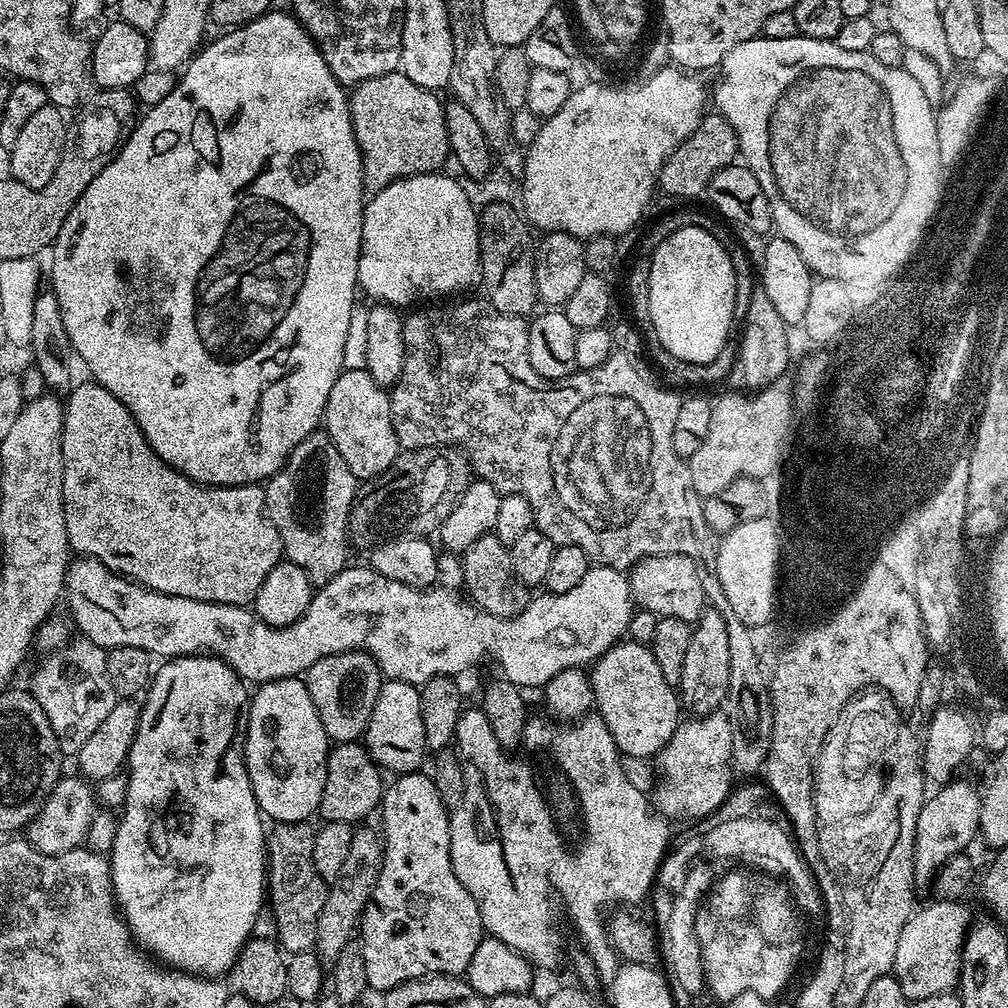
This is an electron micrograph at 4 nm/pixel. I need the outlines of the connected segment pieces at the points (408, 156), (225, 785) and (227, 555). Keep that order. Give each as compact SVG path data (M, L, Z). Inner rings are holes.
M397 70L361 80L349 95L352 125L363 160L365 191L375 194L396 180L431 175L449 159L445 112L437 93L414 84Z
M174 656L165 659L161 664L164 665L161 668L159 665L153 671L152 679L143 693L140 720L136 723L136 736L128 750L128 789L123 809L119 813L120 825L112 836L112 852L110 851L112 891L119 905L118 911L127 924L133 941L145 953L151 954L161 965L173 970L190 972L193 976L220 978L225 975L223 972L231 973L235 969L236 958L241 948L253 939L255 932L252 931L256 928L260 907L265 907L266 904L266 824L254 798L254 790L250 786L250 778L244 765L244 737L248 734L246 709L250 703L250 692L247 692L249 689L239 674L217 656Z
M95 382L87 383L80 385L77 383L67 393L67 395L69 394L68 400L63 401L62 466L64 469L62 470L62 502L64 503L69 549L80 556L89 556L92 560L102 562L110 571L117 572L119 576L124 576L127 580L141 584L143 588L149 588L167 596L194 598L202 602L218 602L219 604L251 605L256 599L262 582L266 582L266 574L270 574L273 566L281 563L282 560L280 535L275 526L269 524L266 519L263 487L260 484L243 484L242 486L213 488L197 484L195 480L188 479L184 473L172 468L162 458L158 458L158 454L152 449L150 442L146 442L138 422L134 422L130 410L126 410L126 406L122 406L122 402L118 402L118 398L114 398L114 394L110 394L110 390L106 390L102 385Z

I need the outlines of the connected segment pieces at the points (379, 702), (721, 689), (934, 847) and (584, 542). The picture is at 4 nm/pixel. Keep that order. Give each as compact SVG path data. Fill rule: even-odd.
M384 680L378 690L378 698L374 698L374 710L370 714L370 722L363 734L362 743L372 755L376 767L385 773L403 774L417 771L424 760L424 754L429 751L419 701L420 691L414 684Z
M714 608L701 613L691 634L689 649L686 650L685 665L678 685L678 696L683 707L693 715L708 715L717 711L726 698L730 676L730 653L726 624Z
M953 778L947 784L941 784L936 793L925 799L918 814L916 833L914 834L914 878L916 884L927 885L936 871L952 856L961 855L977 839L980 831L981 789L968 780Z
M468 300L465 304L452 304L449 308L424 308L405 319L404 369L390 392L394 434L401 449L415 450L438 446L459 449L467 457L471 471L479 479L490 482L497 492L505 496L521 496L526 498L526 502L530 502L533 525L542 534L546 534L546 538L550 538L557 546L578 546L578 550L585 552L593 565L628 570L648 556L666 554L689 556L695 564L701 566L715 565L716 544L714 533L704 517L704 500L694 490L694 482L690 482L687 459L680 457L674 448L675 420L678 418L681 397L663 388L652 377L653 369L647 363L643 364L643 359L635 355L613 354L600 366L577 370L565 380L555 381L554 386L549 386L532 368L528 372L528 398L504 398L504 392L500 392L504 386L498 386L498 372L506 370L506 374L510 374L512 368L522 367L525 361L516 356L516 328L512 325L515 323L484 324L485 305L481 304L476 300Z

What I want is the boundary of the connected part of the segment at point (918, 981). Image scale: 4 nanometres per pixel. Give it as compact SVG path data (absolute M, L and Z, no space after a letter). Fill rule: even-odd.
M960 902L931 903L925 908L917 907L906 926L902 926L898 954L894 954L892 972L909 1002L946 994L960 983L960 955L964 952L964 937L970 927L968 912Z

